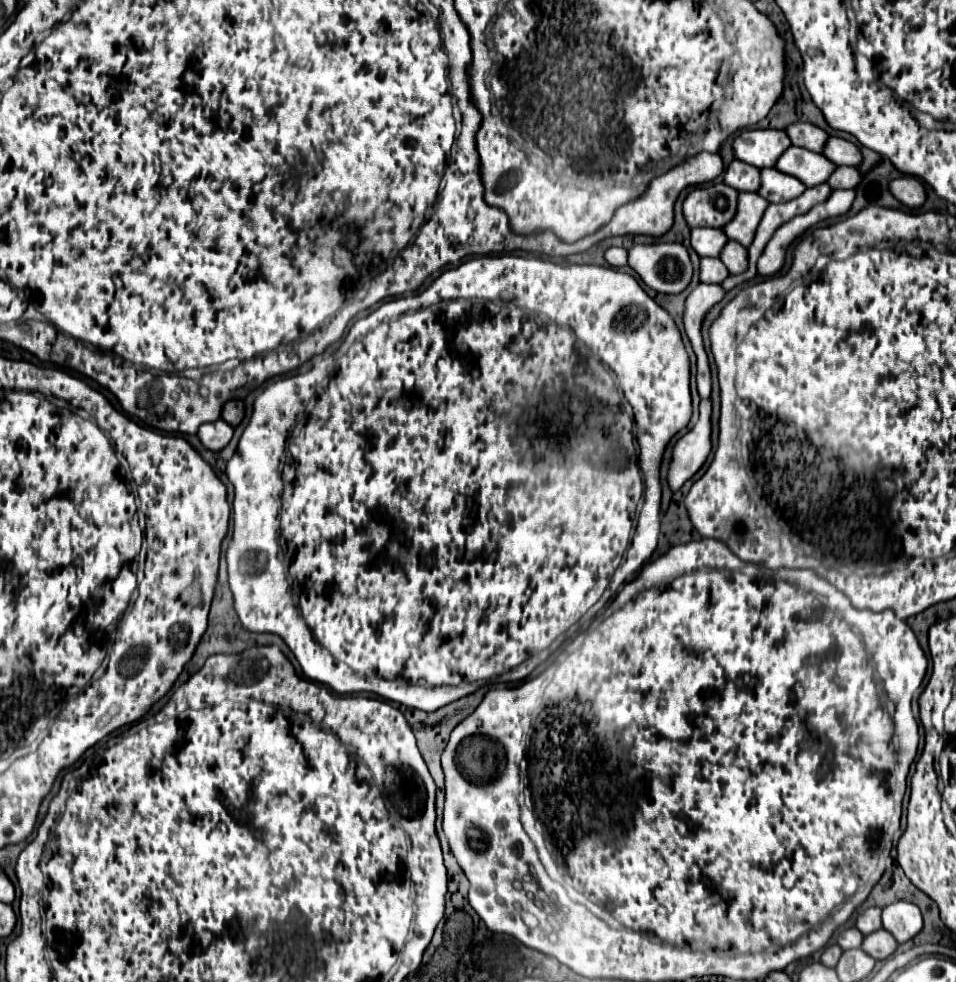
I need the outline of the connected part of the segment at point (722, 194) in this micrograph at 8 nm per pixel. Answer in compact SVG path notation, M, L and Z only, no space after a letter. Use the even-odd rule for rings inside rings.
M726 183L696 187L684 201L684 217L694 227L724 227L738 209L738 191ZM722 207L722 211L718 211Z

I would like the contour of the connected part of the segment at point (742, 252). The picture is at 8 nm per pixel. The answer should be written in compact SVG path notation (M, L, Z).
M728 241L728 245L724 245L724 253L720 255L720 259L732 275L740 275L748 269L748 249L736 241Z

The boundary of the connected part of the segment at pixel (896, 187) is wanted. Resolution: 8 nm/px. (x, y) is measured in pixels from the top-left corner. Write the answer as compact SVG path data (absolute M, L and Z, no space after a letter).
M904 175L904 177L898 177L896 181L892 181L890 191L900 203L914 207L914 209L922 207L926 201L926 191L924 191L922 181L916 177L910 177L910 175Z

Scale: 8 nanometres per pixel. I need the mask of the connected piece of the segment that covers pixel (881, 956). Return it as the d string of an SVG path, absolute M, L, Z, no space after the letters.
M880 929L880 931L874 931L870 935L864 937L864 943L862 943L862 949L874 957L876 961L884 961L888 959L898 947L898 941L886 931L886 929Z

